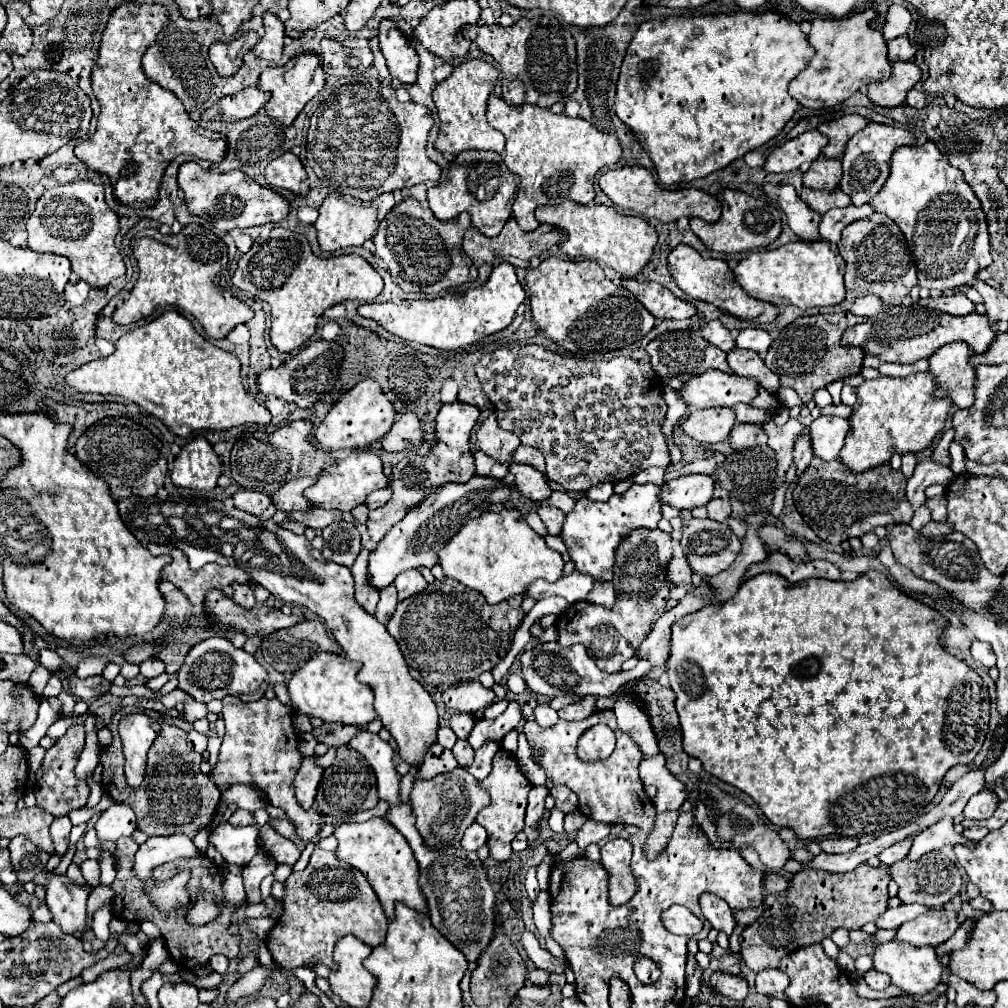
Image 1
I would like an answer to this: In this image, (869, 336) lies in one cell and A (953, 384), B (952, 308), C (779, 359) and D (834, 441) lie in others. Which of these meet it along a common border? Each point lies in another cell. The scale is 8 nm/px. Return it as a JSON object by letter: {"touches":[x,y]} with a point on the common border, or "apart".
{"A":{"touches":[953,342]},"B":{"touches":[943,311]},"C":{"touches":[853,345]},"D":"apart"}

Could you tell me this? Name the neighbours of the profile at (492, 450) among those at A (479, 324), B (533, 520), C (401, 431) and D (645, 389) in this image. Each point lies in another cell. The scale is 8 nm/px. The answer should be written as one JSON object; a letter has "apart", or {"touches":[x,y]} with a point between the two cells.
{"A":"apart","B":"apart","C":"apart","D":{"touches":[506,430]}}

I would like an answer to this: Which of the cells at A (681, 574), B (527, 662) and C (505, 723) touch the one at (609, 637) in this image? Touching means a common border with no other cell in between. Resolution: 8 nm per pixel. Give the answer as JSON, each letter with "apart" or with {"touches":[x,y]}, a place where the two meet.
{"A":{"touches":[666,571]},"B":{"touches":[588,654]},"C":"apart"}

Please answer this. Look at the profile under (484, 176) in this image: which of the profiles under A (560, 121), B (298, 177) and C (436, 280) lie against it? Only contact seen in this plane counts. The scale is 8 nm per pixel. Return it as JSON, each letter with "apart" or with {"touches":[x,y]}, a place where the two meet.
{"A":{"touches":[513,174]},"B":"apart","C":{"touches":[452,218]}}

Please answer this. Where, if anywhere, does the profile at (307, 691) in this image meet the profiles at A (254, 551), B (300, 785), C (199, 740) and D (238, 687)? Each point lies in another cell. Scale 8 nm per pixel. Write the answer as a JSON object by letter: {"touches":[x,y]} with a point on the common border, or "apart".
{"A":{"touches":[363,682]},"B":"apart","C":"apart","D":"apart"}

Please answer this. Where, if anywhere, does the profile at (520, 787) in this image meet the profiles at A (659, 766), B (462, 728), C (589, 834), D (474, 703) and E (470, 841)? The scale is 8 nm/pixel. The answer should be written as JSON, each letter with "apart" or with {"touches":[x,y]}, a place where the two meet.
{"A":"apart","B":"apart","C":"apart","D":"apart","E":{"touches":[483,828]}}

